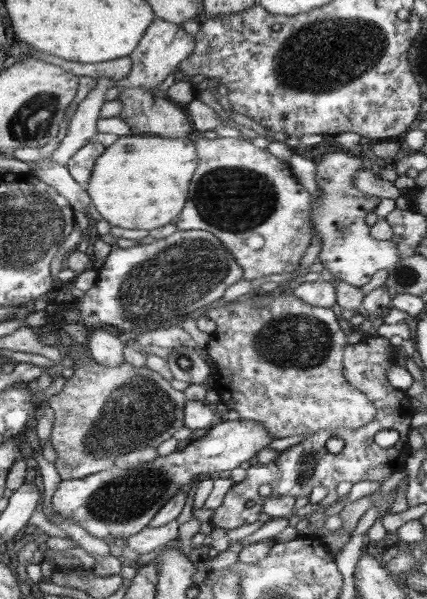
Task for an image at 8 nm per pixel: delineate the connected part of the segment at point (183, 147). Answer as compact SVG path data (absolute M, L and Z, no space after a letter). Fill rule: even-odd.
M124 135L106 148L96 160L92 175L84 185L91 202L111 226L150 231L172 223L189 200L189 185L198 167L196 139L164 138L155 135Z

